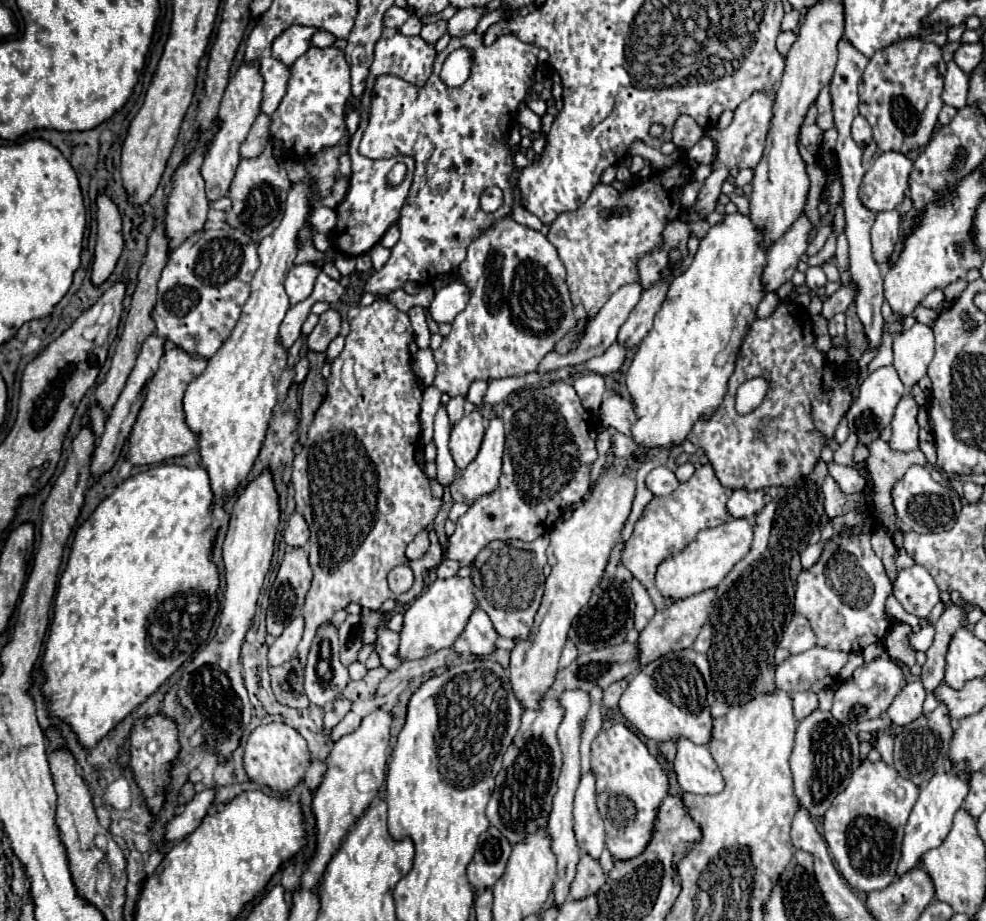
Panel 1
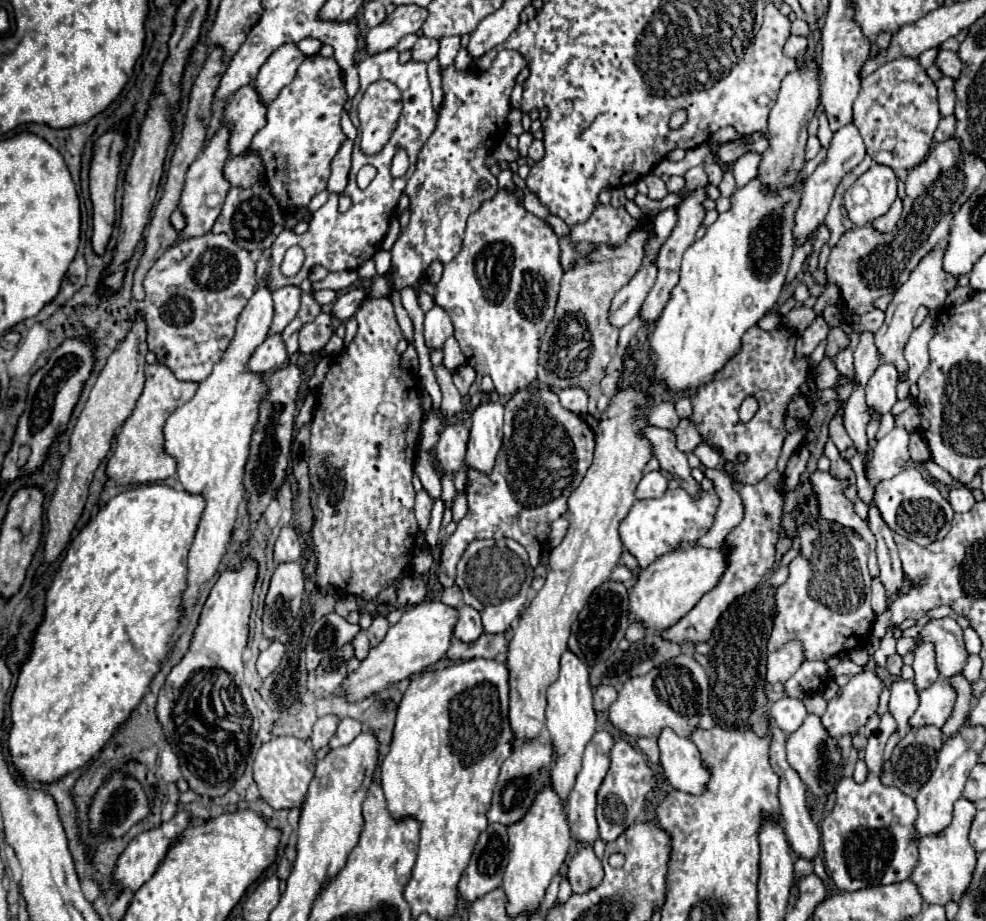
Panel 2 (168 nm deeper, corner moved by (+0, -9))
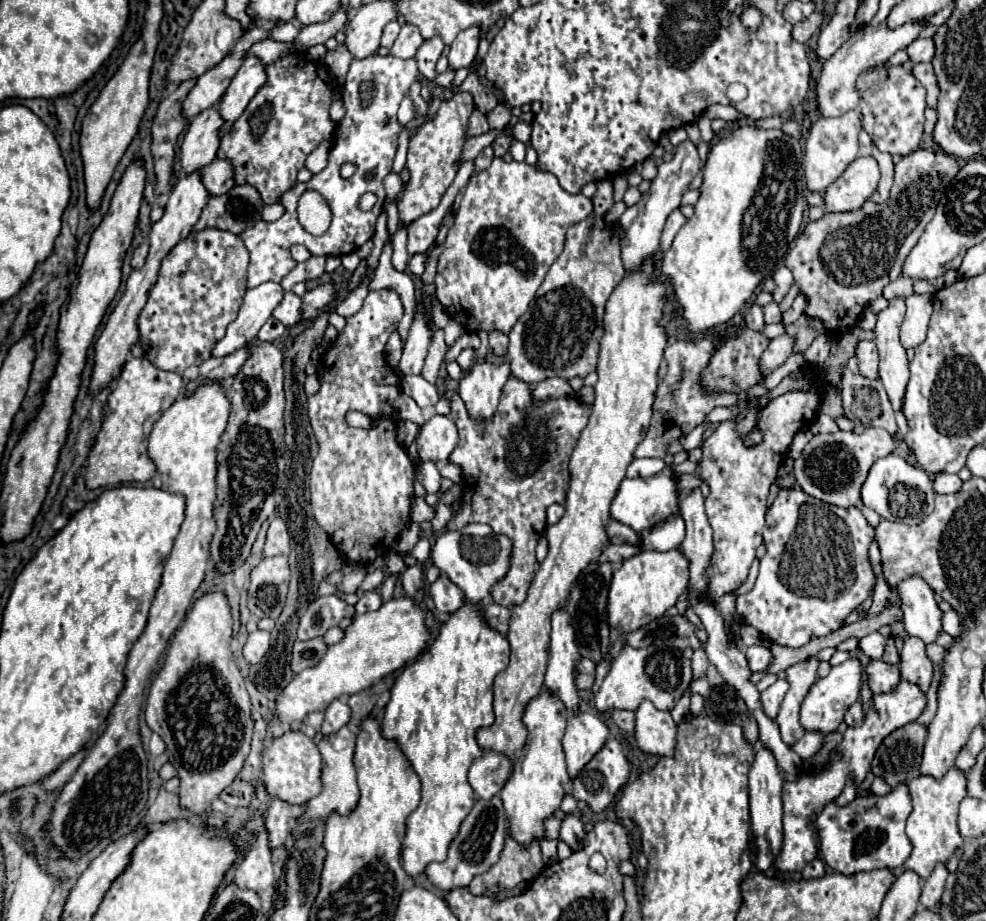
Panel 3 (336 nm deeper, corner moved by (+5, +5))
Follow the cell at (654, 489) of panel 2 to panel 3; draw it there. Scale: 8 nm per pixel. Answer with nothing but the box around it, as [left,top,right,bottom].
[626,458,664,478]

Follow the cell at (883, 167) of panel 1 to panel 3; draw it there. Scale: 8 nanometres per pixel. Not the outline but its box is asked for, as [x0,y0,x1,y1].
[824,156,880,212]

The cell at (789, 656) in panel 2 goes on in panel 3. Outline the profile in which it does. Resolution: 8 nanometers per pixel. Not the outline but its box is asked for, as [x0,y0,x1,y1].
[746,646,772,672]

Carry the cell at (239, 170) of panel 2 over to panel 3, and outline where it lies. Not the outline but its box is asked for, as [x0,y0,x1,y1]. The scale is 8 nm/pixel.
[200,160,234,196]

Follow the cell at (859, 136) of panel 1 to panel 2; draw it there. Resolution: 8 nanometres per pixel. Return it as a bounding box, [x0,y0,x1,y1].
[793,124,865,246]

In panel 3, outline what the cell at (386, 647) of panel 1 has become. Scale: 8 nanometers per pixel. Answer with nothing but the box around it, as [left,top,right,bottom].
[356,590,382,614]

